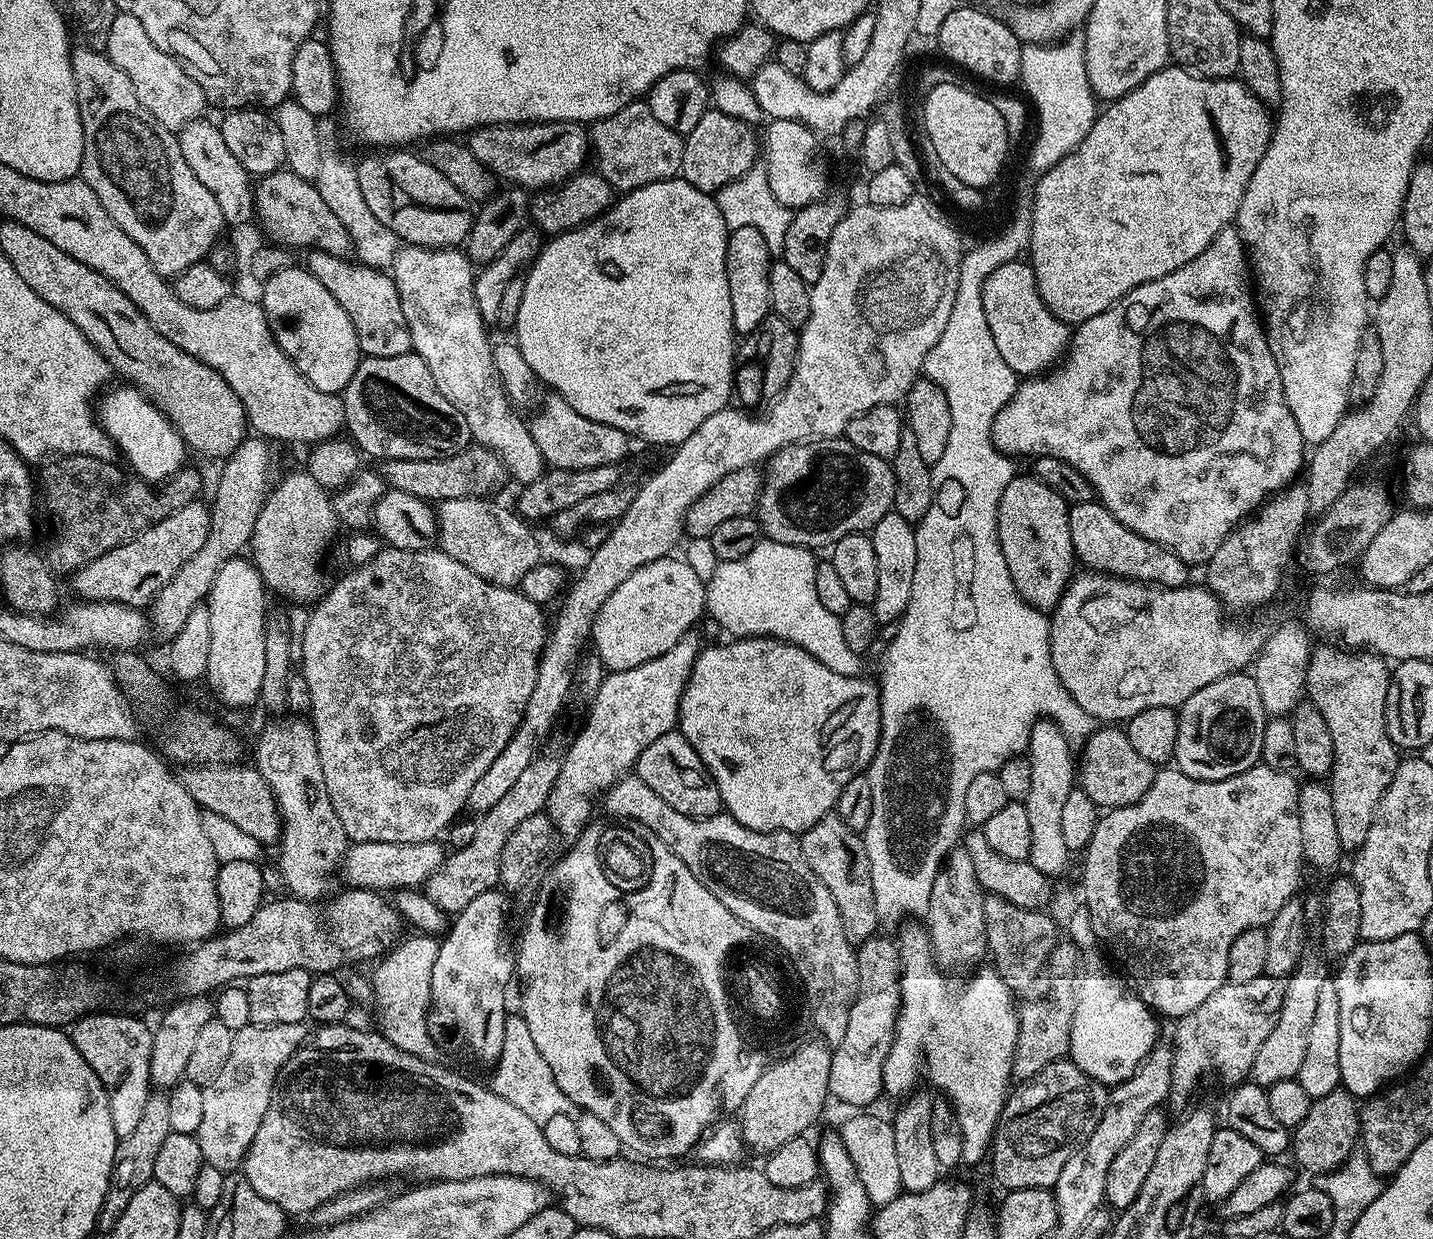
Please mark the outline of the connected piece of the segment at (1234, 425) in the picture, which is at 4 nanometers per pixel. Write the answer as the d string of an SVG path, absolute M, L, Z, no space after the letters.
M1229 226L1220 231L1218 238L1214 238L1214 242L1210 242L1198 258L1186 262L1186 266L1166 274L1166 278L1158 278L1130 290L1130 294L1123 296L1114 306L1102 310L1102 314L1094 314L1094 318L1075 325L1063 359L1051 370L1017 383L1016 393L1010 402L998 410L992 423L992 444L999 452L1013 458L1049 456L1070 462L1070 466L1074 466L1074 470L1090 482L1095 499L1104 504L1106 510L1122 522L1122 526L1170 550L1183 564L1207 564L1212 560L1218 546L1226 542L1237 524L1244 523L1265 501L1289 487L1299 477L1296 476L1299 472L1301 475L1306 464L1302 430L1298 430L1298 422L1294 422L1294 414L1290 414L1290 406L1286 406L1280 371L1274 362L1268 333L1264 330L1254 299L1248 253L1244 251L1244 243L1235 227Z

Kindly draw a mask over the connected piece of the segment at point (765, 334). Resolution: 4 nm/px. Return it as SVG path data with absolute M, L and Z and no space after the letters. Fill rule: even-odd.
M769 315L768 319L763 320L760 325L758 325L753 332L747 333L743 337L744 345L737 347L734 352L734 371L732 374L732 394L735 400L735 403L739 405L741 409L744 410L760 410L760 408L765 404L765 406L771 405L775 401L776 397L784 391L784 388L788 385L788 380L792 377L792 371L796 369L796 350L798 347L798 332L793 325L788 324L786 321L780 319L777 315Z

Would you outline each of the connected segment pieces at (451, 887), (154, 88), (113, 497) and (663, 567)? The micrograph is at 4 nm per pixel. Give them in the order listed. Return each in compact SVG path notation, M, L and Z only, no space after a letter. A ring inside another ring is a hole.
M537 755L514 781L514 786L510 786L510 791L475 821L476 829L470 844L447 855L442 867L428 879L426 894L434 906L442 906L442 910L449 914L461 912L474 902L474 898L478 898L478 894L491 892L501 883L500 858L506 838L518 830L518 822L526 822L526 818L547 809L548 795L560 773L561 757L544 755Z
M117 11L110 25L106 54L114 66L130 78L130 86L134 86L134 94L138 94L138 102L142 102L142 106L146 106L146 110L162 122L162 126L179 130L205 115L206 101L202 86L198 86L198 82L194 82L194 78L190 78L184 67L173 56L166 54L166 50L158 50L158 46L150 42L150 34L146 34L142 22L138 22L134 14Z
M58 456L49 459L38 472L38 496L43 511L45 508L52 515L52 524L56 527L46 559L57 573L71 574L94 562L94 558L102 558L102 554L134 539L142 530L201 495L201 477L191 476L188 470L173 476L157 490L118 465L89 456Z
M675 555L663 556L654 562L646 562L606 602L592 623L590 644L600 663L608 672L634 670L650 658L658 658L674 646L706 612L706 580L699 576L684 560L676 560Z

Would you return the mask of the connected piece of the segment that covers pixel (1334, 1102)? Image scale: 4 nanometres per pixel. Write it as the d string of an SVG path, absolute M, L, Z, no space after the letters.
M1342 1086L1330 1090L1322 1098L1313 1100L1310 1114L1291 1133L1290 1156L1308 1172L1327 1174L1342 1166L1357 1151L1360 1140L1360 1118L1357 1097Z

